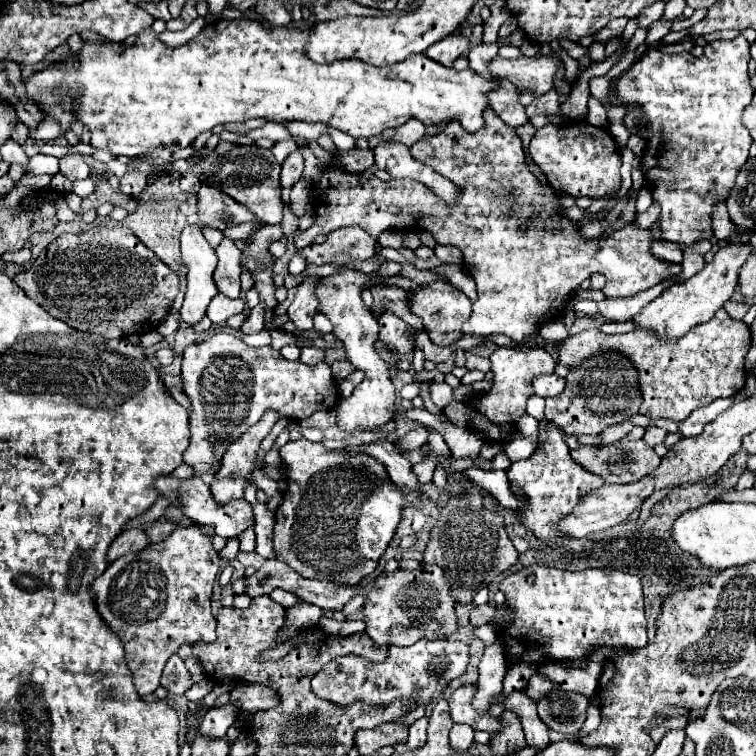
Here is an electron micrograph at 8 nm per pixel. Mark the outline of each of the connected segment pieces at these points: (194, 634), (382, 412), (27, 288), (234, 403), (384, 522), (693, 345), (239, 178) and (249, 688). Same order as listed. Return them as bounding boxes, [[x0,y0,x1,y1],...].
[[92,524,220,696],[318,268,398,430],[14,224,180,340],[180,330,340,472],[274,440,406,586],[556,310,750,420],[176,146,282,224],[230,684,278,712]]

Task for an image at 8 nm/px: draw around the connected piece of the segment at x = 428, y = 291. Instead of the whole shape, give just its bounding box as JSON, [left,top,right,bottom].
[408,280,472,346]

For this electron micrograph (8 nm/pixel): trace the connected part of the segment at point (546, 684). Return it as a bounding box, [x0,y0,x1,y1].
[524,671,555,703]

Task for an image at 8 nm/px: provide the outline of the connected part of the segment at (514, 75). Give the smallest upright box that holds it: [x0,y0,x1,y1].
[490,52,562,96]

